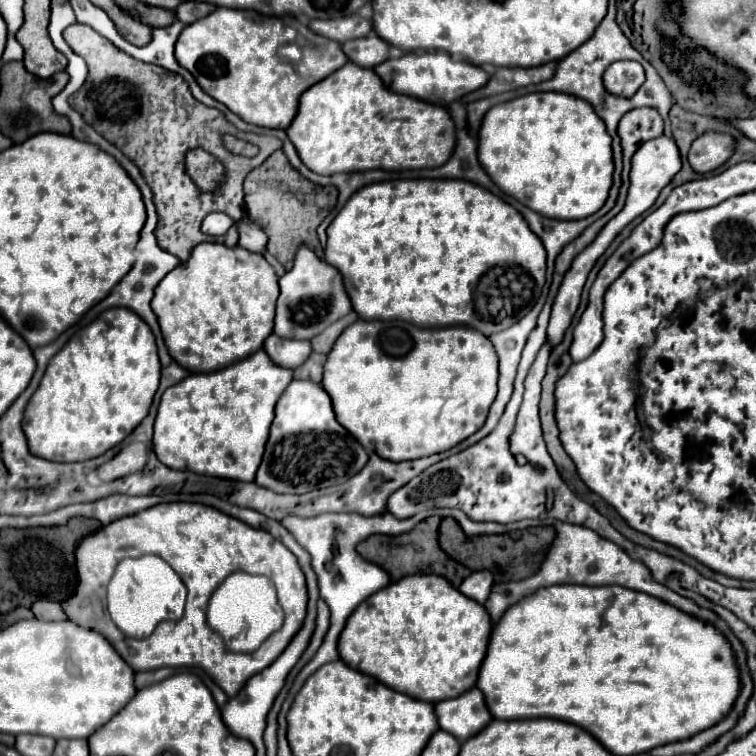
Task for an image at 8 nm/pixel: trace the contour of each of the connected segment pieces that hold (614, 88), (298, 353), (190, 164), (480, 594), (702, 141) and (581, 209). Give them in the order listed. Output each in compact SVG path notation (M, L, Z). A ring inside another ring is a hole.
M623 60L611 64L603 74L603 86L613 96L631 98L635 94L635 84L645 82L645 72L639 62Z
M271 334L265 344L263 350L267 352L267 356L271 356L271 360L283 368L297 368L299 364L303 364L309 354L311 354L311 342L295 342L295 340L283 340L275 334Z
M201 148L187 152L185 168L197 188L203 192L213 192L223 184L223 164Z
M479 570L479 572L473 572L471 576L467 576L461 586L459 586L459 592L479 604L483 604L491 592L491 586L493 586L493 576L489 570Z
M707 132L693 142L687 160L695 172L705 174L727 162L727 158L733 154L733 148L735 144L729 134Z
M535 92L487 110L477 136L477 158L489 178L505 194L537 214L555 220L591 216L605 204L613 182L611 136L603 130L603 122L595 118L591 104L569 94Z

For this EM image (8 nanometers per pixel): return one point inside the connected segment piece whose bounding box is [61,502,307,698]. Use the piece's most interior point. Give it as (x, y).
(203, 545)

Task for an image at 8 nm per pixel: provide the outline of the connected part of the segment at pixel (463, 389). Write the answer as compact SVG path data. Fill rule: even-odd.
M357 320L351 326L347 326L337 342L333 344L331 352L327 354L327 362L323 366L323 380L321 386L323 390L329 394L331 404L333 404L333 412L339 420L339 424L365 448L375 452L379 458L391 460L391 462L403 462L403 460L415 460L415 458L425 458L431 454L439 454L445 452L449 448L453 448L455 444L463 442L465 438L469 438L471 434L475 434L489 412L491 402L495 400L497 394L497 358L495 358L495 350L489 342L487 336L479 334L473 328L463 328L463 326L447 326L447 328L419 328L415 324L403 322L403 320Z

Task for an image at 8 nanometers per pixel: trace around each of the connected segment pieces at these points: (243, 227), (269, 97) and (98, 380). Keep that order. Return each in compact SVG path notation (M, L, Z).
M243 218L239 222L237 230L239 230L239 246L243 246L249 252L265 254L265 250L267 250L267 234L257 222L253 222L249 218Z
M217 8L199 22L185 26L175 44L175 58L185 70L191 70L197 84L211 98L225 104L243 122L261 128L281 128L281 120L275 118L285 118L285 122L291 122L297 114L299 96L347 62L341 46L335 40L311 32L307 26L299 24L297 18L275 18L257 14L253 10L233 8Z
M131 310L103 312L51 358L39 388L31 396L21 422L31 454L51 462L83 462L105 454L109 448L121 444L147 416L159 376L161 364L149 326L141 318L135 318Z

